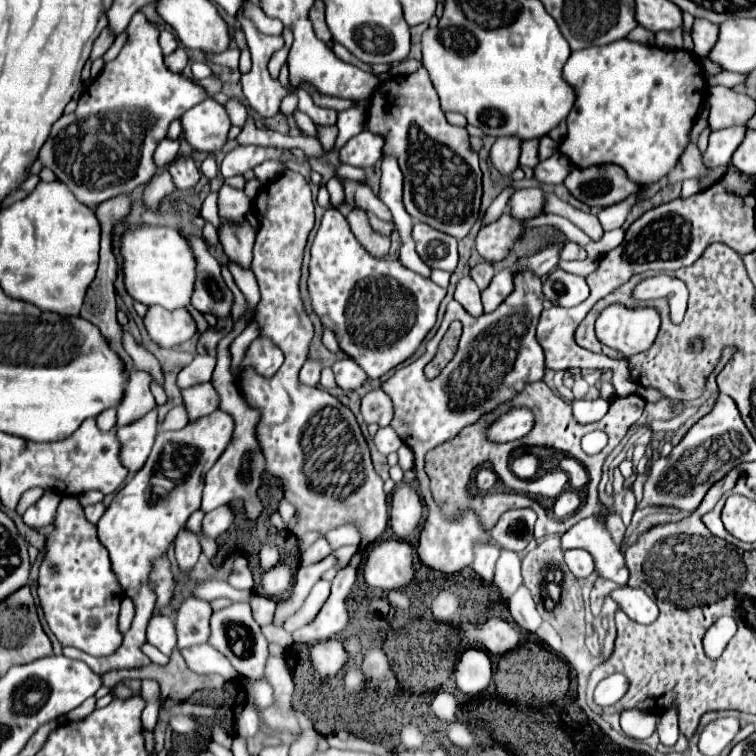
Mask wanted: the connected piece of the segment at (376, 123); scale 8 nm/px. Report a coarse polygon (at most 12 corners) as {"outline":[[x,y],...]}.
{"outline":[[427,70],[383,82],[367,124],[411,218],[463,240],[481,168]]}

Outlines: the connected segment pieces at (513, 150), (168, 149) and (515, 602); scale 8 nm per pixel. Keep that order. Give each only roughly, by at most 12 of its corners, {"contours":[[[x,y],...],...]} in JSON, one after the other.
{"contours":[[[501,136],[491,146],[491,162],[501,176],[519,166],[521,140]],[[163,138],[155,148],[155,164],[167,166],[179,152],[177,140]],[[527,588],[509,600],[513,620],[535,632],[541,616]]]}

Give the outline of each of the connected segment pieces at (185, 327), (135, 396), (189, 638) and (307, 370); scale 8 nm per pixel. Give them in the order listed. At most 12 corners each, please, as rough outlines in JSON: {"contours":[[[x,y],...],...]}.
{"contours":[[[149,306],[143,324],[161,348],[197,332],[185,308]],[[131,370],[117,408],[117,426],[157,406],[149,372]],[[187,598],[175,618],[177,648],[207,642],[209,602]],[[317,362],[303,364],[299,382],[317,386],[321,366]]]}

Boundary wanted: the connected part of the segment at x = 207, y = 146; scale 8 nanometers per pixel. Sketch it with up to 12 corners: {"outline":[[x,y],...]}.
{"outline":[[211,98],[181,116],[187,142],[215,154],[231,128],[227,110]]}

